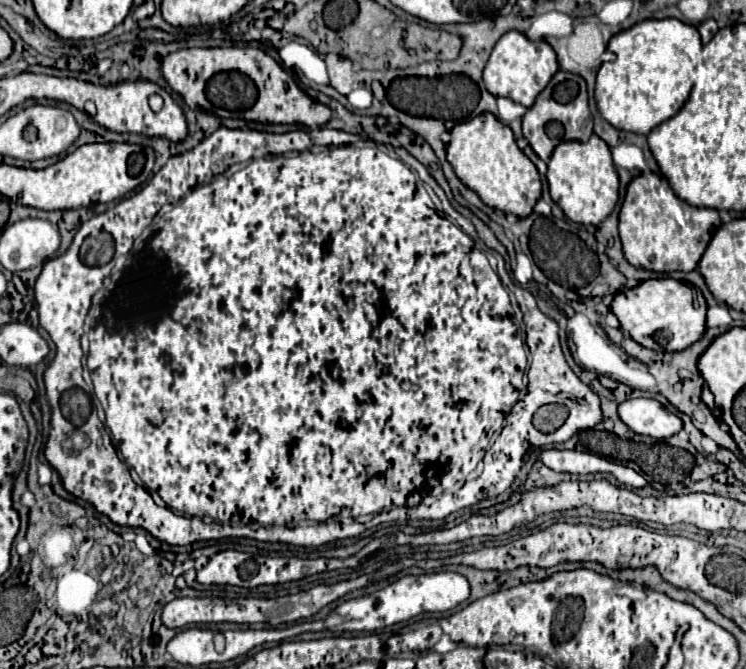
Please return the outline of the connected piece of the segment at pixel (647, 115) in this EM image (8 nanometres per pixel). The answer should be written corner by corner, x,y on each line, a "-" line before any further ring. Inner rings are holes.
677,18
643,20
621,30
607,44
607,48
617,54
617,60
603,62
597,72
597,110
619,130
649,134
655,126
681,110
697,78
705,76
703,46
697,28

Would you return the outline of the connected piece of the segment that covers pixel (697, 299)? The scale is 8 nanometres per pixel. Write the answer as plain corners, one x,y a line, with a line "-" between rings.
651,278
639,282
635,288
629,288
625,292
617,292
611,302
611,312
617,316
621,330
627,332
635,342
657,348
657,344
651,340
655,330
669,330
671,340
665,346
665,350
685,350
693,342
697,342
705,332
705,312
707,302
703,294
697,288
691,288
679,280
673,278

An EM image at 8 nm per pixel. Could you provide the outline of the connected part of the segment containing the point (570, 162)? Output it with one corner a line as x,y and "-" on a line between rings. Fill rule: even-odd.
595,134
587,142
557,144
547,164
547,182
553,202
559,204
567,218
579,224
603,222
619,198
619,178
611,160
609,146

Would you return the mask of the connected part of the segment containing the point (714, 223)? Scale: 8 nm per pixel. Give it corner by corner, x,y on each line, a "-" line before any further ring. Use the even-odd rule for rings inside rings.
639,174
629,186
619,212
619,236
629,264
653,272
689,272
697,266
709,240
721,226
715,208
697,208
675,196
661,174

